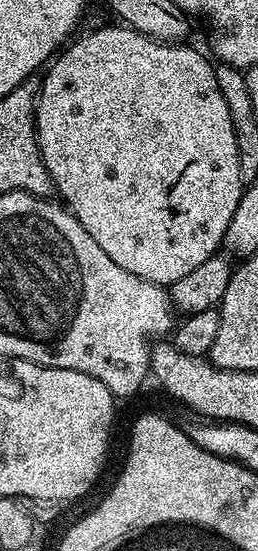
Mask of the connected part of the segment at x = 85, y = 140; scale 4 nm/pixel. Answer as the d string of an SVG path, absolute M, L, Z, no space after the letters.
M115 24L88 33L85 37L77 36L63 50L65 53L61 52L47 66L43 74L44 82L41 80L38 85L36 142L58 197L60 193L59 200L63 202L68 212L78 219L86 235L90 235L90 239L94 239L94 243L98 243L98 247L102 247L102 251L106 251L106 255L110 255L110 259L114 259L118 267L130 271L130 275L138 275L138 279L146 279L155 285L170 287L178 279L190 275L190 271L194 271L211 257L217 256L218 250L223 246L224 236L242 194L234 123L228 104L218 87L211 60L208 62L198 50L184 45L188 43L169 43L142 35L137 29L129 29L123 24Z

